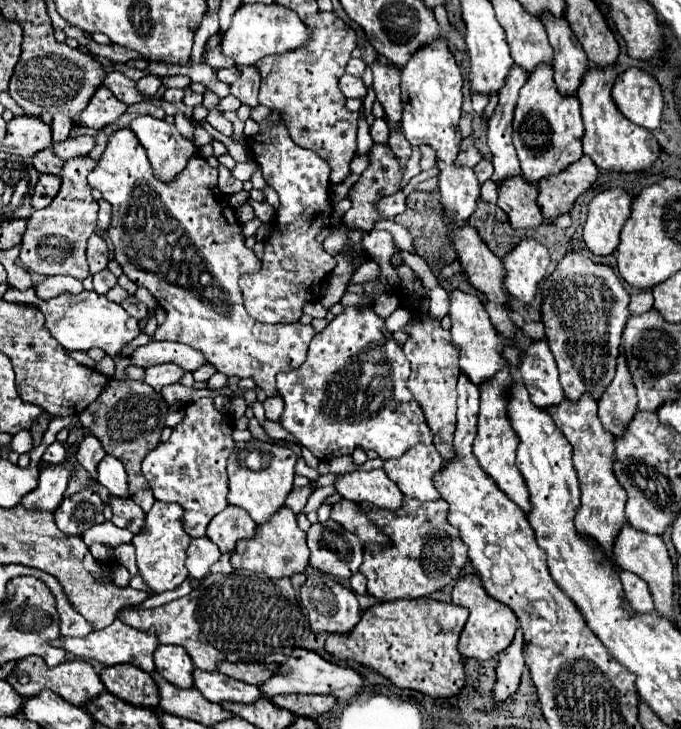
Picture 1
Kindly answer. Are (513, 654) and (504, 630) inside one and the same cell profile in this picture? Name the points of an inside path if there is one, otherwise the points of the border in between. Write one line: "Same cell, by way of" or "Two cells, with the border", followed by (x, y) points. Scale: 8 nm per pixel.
Two cells, with the border (497, 658), (514, 640), (519, 626)

